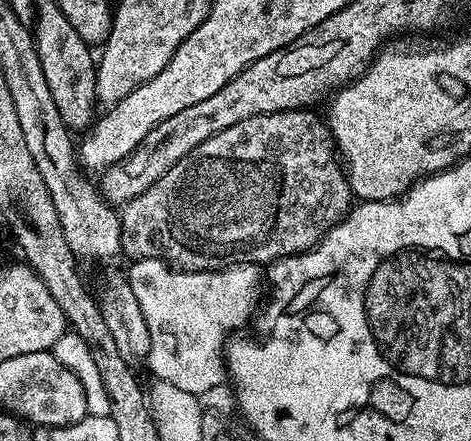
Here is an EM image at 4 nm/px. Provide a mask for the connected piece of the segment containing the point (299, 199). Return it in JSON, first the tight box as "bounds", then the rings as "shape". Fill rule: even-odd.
{"bounds":[119,108,355,270],"shape":[[[289,108],[284,112],[273,113],[277,114],[254,113],[252,116],[242,117],[241,121],[236,122],[231,128],[227,128],[223,132],[219,132],[207,140],[203,140],[199,143],[199,145],[194,146],[191,150],[184,151],[184,153],[180,155],[181,159],[179,159],[178,162],[170,168],[170,170],[168,167],[168,169],[162,173],[161,177],[151,184],[151,188],[144,190],[142,194],[138,196],[138,198],[133,198],[130,200],[130,202],[124,203],[123,209],[119,214],[121,219],[121,249],[124,257],[129,257],[129,260],[136,260],[138,258],[162,258],[164,262],[168,262],[170,266],[178,270],[216,270],[218,268],[224,268],[230,264],[262,264],[261,262],[272,264],[276,262],[278,258],[290,258],[293,254],[304,254],[305,251],[313,249],[313,247],[316,246],[322,238],[324,238],[326,232],[329,231],[331,227],[338,225],[338,223],[340,223],[342,219],[349,214],[351,207],[354,205],[355,199],[353,196],[353,189],[350,188],[349,180],[345,176],[342,163],[335,157],[335,146],[331,141],[330,135],[327,133],[326,127],[322,125],[322,123],[321,126],[319,123],[317,123],[317,118],[315,115],[304,114],[307,112],[301,108]]]}

